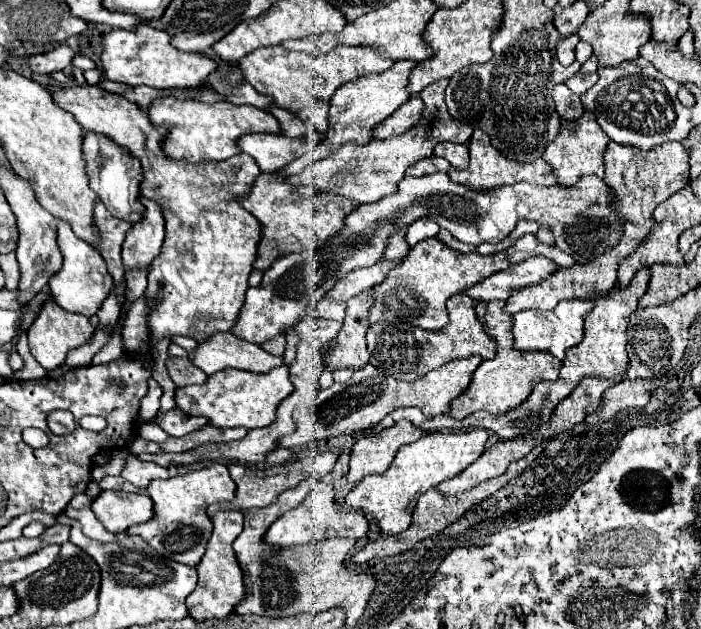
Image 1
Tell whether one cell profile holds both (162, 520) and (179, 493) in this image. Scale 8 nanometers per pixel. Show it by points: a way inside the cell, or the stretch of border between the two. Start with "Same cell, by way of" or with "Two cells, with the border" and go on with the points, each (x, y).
Same cell, by way of (177, 508)

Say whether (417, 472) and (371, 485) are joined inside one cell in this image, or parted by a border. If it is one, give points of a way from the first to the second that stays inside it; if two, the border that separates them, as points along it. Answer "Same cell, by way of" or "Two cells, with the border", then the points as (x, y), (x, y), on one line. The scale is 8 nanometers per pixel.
Same cell, by way of (394, 485)

